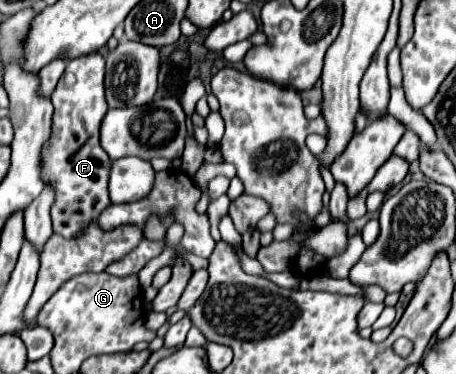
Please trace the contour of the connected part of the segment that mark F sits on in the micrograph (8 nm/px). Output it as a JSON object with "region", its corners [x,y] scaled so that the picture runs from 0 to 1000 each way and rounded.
{"region":[[[221,142],[178,147],[147,168],[143,201],[112,254],[121,302],[112,366],[90,398],[90,479],[103,479],[107,500],[121,511],[121,537],[112,548],[116,623],[143,639],[178,628],[243,548],[235,511],[243,425],[217,388],[217,340],[239,291],[226,243],[226,201],[230,158]]]}

